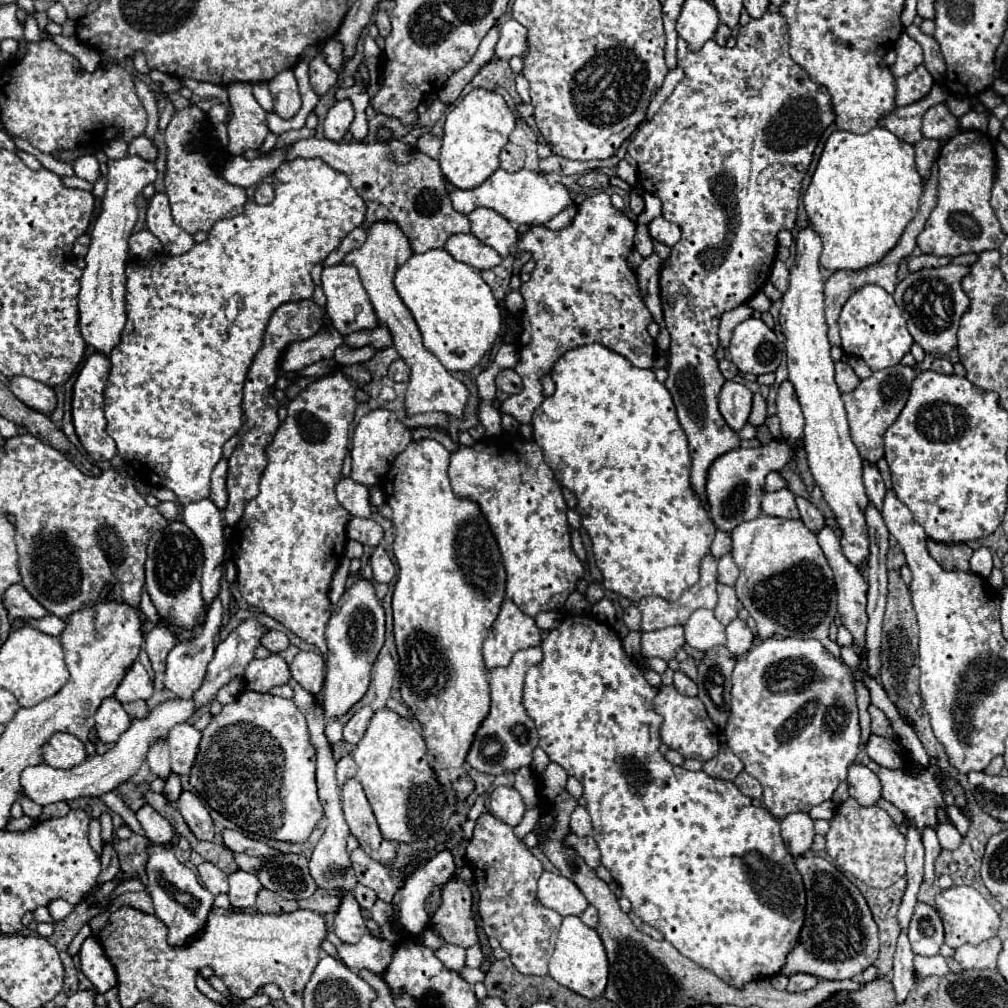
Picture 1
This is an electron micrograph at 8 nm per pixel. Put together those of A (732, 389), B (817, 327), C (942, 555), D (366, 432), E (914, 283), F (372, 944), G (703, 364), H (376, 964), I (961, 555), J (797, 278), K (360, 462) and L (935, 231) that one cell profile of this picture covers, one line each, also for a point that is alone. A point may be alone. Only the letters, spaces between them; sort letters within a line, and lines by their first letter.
A
B J
C I
D K
E
F H
G
L

